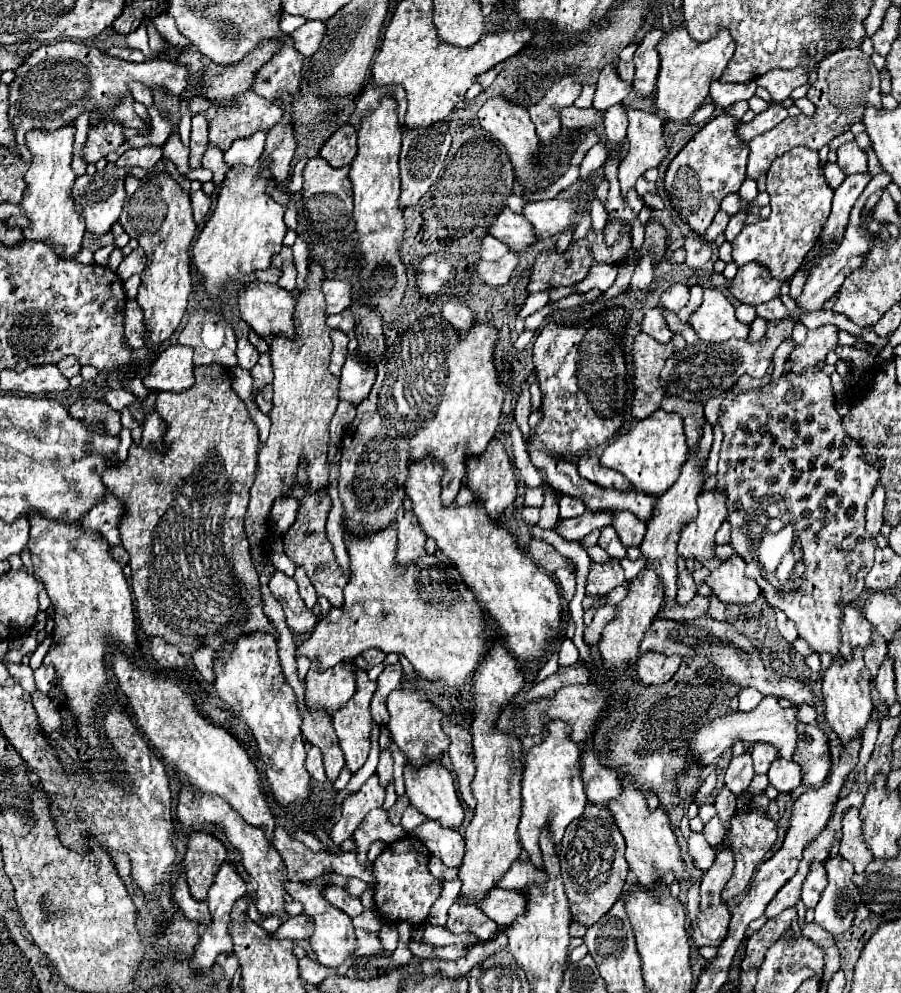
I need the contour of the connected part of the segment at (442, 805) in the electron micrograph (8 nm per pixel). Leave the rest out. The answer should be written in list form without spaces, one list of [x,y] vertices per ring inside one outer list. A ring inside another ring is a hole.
[[[434,760],[434,764],[426,764],[422,768],[414,768],[412,764],[406,764],[404,784],[406,784],[406,796],[408,796],[410,804],[416,810],[420,810],[426,818],[438,820],[446,828],[458,828],[462,824],[464,810],[462,810],[462,804],[460,804],[460,800],[456,796],[454,780],[452,780],[450,772],[442,766],[442,762]]]

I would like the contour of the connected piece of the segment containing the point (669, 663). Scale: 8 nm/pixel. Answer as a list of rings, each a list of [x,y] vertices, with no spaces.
[[[648,652],[638,660],[636,674],[644,684],[664,684],[678,670],[680,656],[664,656],[658,652]]]

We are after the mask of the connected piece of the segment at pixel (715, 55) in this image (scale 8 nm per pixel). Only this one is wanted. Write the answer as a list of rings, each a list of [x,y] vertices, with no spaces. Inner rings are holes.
[[[684,26],[672,28],[668,34],[664,34],[664,38],[658,42],[656,48],[660,54],[660,74],[654,94],[654,106],[658,110],[658,116],[664,120],[690,118],[704,104],[710,82],[722,76],[726,62],[730,62],[734,54],[734,48],[736,44],[726,28],[716,32],[716,36],[706,42],[692,40]]]

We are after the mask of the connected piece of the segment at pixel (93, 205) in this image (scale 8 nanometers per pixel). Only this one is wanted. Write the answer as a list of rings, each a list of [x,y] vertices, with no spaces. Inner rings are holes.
[[[108,162],[108,166],[102,172],[96,174],[84,174],[74,184],[74,200],[78,200],[78,214],[86,220],[86,230],[102,236],[112,230],[112,226],[118,222],[118,216],[122,212],[124,202],[124,176],[126,170],[118,168],[114,162]]]

